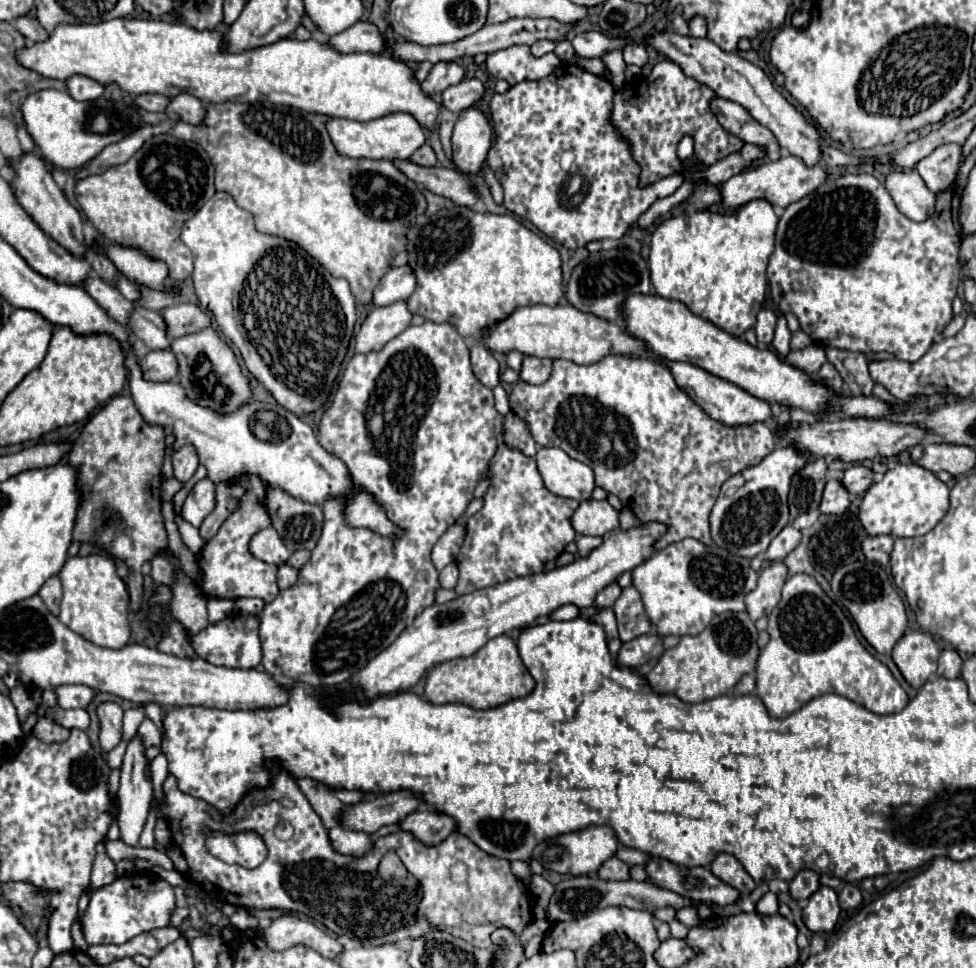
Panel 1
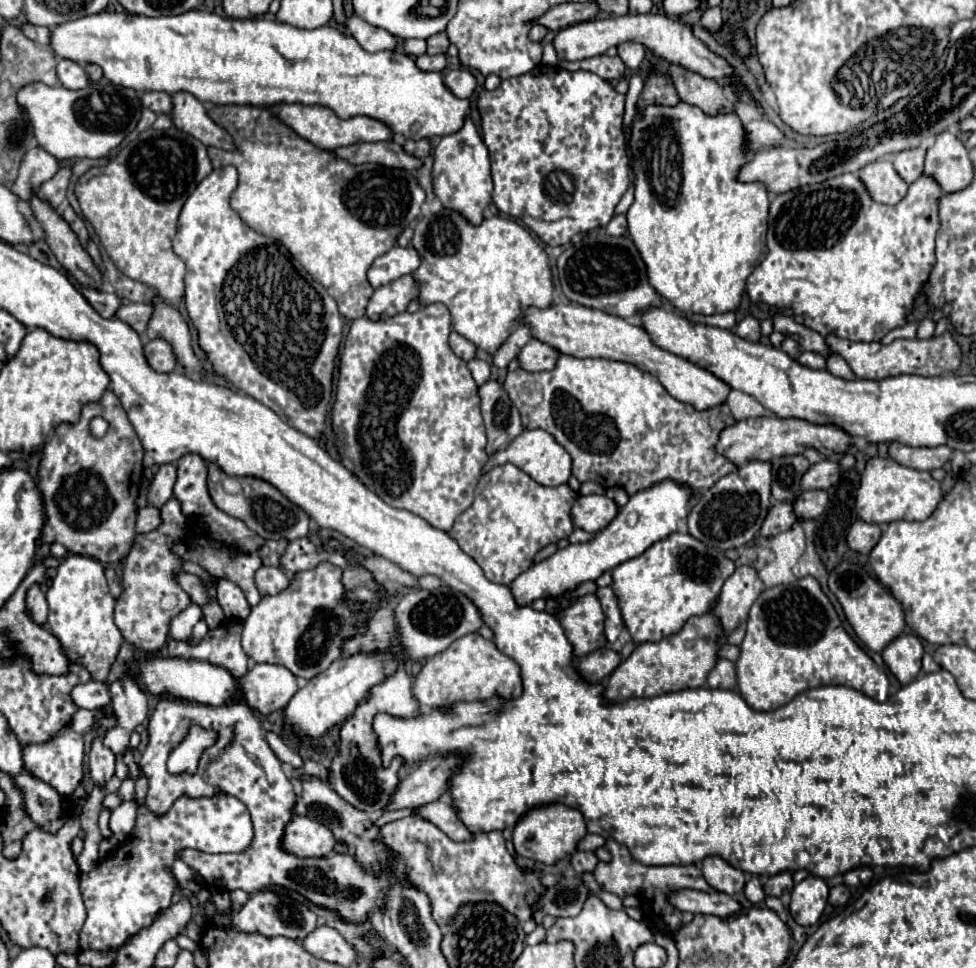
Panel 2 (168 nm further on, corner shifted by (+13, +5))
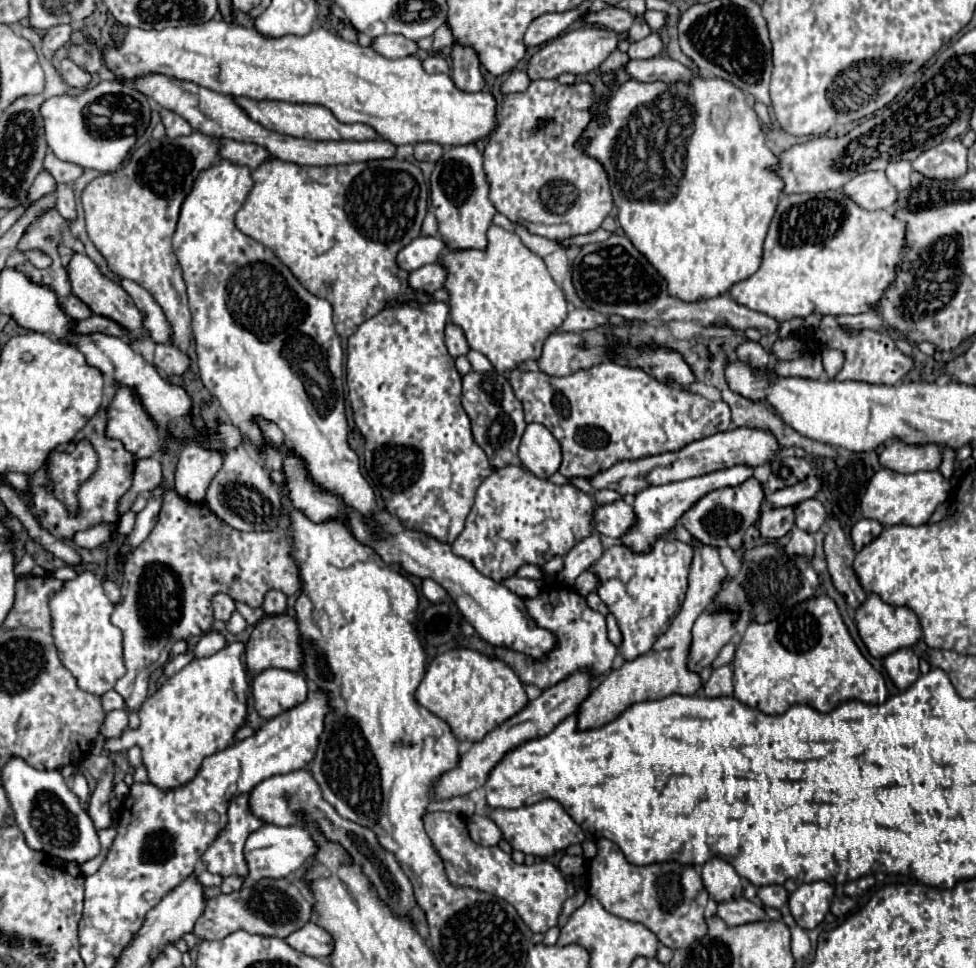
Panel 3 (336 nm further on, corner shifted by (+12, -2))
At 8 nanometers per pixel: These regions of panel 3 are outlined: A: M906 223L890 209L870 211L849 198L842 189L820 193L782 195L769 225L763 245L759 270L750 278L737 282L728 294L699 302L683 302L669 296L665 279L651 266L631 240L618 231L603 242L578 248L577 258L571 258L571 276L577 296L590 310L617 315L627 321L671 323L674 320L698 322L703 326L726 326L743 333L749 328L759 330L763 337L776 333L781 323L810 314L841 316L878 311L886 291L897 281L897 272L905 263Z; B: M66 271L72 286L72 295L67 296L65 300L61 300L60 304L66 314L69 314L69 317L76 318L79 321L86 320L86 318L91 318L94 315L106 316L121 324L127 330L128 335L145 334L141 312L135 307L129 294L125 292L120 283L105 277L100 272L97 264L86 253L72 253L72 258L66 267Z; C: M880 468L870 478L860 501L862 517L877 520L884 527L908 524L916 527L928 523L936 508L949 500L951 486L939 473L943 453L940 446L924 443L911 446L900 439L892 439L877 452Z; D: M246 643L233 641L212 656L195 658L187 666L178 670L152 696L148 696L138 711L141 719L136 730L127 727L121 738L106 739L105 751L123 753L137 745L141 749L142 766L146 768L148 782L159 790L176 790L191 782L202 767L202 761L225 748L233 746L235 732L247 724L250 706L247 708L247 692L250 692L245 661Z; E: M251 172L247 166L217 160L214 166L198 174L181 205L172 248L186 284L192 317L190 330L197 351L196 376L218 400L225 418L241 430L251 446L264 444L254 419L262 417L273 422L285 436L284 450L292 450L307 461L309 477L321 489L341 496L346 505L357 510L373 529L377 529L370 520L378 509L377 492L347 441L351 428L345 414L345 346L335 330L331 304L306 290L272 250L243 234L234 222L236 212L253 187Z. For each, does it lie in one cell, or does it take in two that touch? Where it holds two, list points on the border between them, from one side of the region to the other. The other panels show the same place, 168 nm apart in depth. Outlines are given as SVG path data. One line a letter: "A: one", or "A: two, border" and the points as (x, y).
A: two, border (728, 294), (734, 301), (768, 314), (780, 323)
B: two, border (72, 295), (76, 295), (90, 309), (93, 315)
C: two, border (882, 467), (887, 467), (899, 473), (912, 473), (924, 470), (937, 471)
D: one
E: one

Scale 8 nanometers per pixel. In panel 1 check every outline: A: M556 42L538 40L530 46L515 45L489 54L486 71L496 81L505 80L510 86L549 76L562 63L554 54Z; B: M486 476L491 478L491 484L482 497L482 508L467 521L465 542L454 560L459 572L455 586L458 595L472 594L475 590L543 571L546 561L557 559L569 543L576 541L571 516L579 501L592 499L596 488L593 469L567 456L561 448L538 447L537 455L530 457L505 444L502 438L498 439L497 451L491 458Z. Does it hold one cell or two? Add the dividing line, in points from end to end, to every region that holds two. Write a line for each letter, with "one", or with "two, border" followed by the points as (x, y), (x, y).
A: two, border (530, 47), (529, 50), (536, 56), (552, 53)
B: two, border (534, 457), (533, 459), (544, 485), (556, 495), (571, 497), (578, 501)

